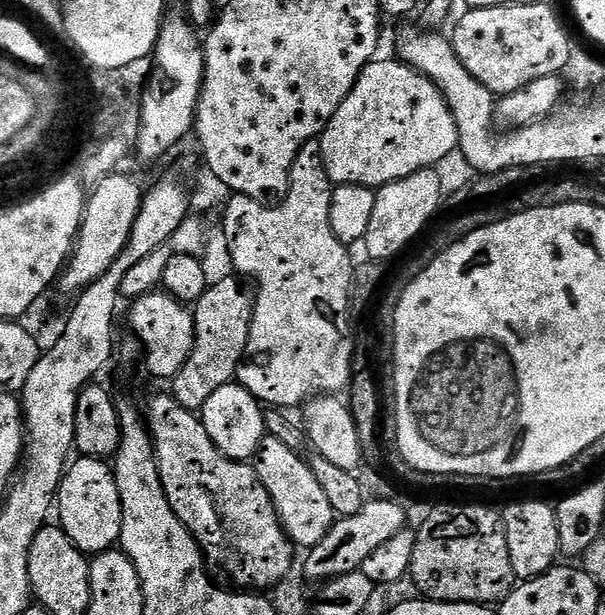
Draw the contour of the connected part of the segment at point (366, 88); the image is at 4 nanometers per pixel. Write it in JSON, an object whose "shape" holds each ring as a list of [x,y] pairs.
{"shape":[[[377,58],[360,71],[354,90],[338,106],[334,118],[318,137],[320,157],[333,185],[361,184],[379,189],[384,184],[398,182],[423,168],[436,168],[451,152],[457,151],[460,139],[450,106],[439,86],[427,76],[399,59]]]}

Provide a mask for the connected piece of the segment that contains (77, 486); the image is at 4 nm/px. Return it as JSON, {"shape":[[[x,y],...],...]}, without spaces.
{"shape":[[[80,456],[67,465],[64,479],[60,481],[58,512],[59,508],[59,527],[64,529],[78,551],[99,554],[113,551],[119,545],[122,534],[122,502],[115,471],[105,461]]]}

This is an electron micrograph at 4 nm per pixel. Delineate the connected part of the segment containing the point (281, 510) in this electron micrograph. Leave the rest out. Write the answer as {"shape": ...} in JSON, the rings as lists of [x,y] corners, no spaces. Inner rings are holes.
{"shape":[[[264,435],[254,457],[254,467],[262,486],[266,486],[266,494],[274,502],[274,510],[280,515],[280,524],[288,539],[297,549],[307,550],[318,546],[322,538],[331,530],[338,517],[330,506],[330,498],[326,498],[318,478],[314,478],[311,463],[301,453],[290,450],[286,442],[278,442],[278,438]]]}

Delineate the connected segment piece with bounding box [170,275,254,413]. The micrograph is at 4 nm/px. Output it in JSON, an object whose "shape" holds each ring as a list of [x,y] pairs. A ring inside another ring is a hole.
{"shape":[[[235,275],[225,280],[209,283],[202,298],[194,305],[196,317],[196,337],[194,350],[190,350],[190,358],[186,358],[186,366],[178,370],[178,374],[170,381],[170,395],[177,400],[187,412],[199,413],[206,406],[210,394],[214,390],[222,390],[222,386],[236,380],[236,372],[244,361],[246,342],[250,338],[252,325],[252,305],[254,296],[239,284]]]}

